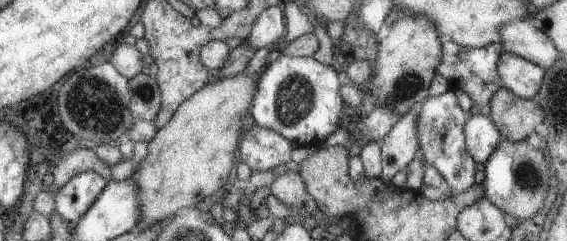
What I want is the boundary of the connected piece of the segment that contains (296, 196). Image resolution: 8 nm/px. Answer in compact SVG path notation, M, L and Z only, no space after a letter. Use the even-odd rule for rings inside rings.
M279 169L269 185L272 195L291 208L302 207L308 197L306 184L301 176L290 170Z

